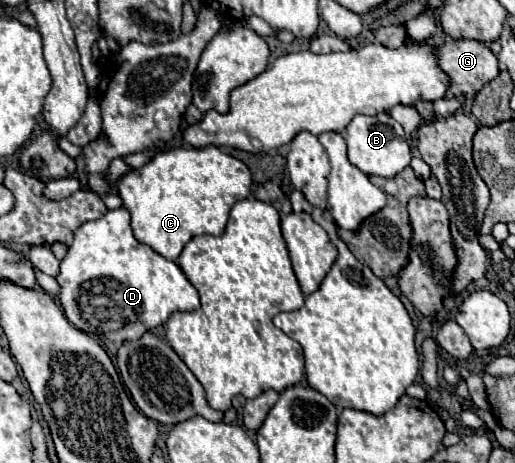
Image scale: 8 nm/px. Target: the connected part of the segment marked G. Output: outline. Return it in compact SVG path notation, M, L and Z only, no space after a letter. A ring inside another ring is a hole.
M456 39L442 43L438 47L440 67L450 75L450 89L446 97L452 95L476 95L486 83L498 77L498 57L482 41Z

